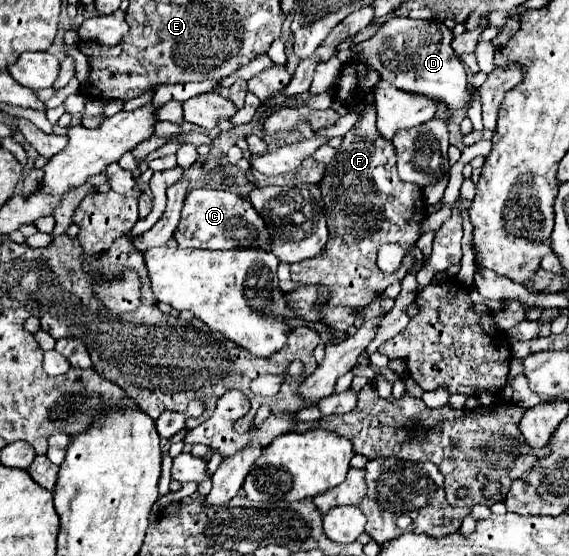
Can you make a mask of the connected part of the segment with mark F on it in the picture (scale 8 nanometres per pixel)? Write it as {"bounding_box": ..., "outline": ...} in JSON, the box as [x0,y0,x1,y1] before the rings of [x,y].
{"bounding_box":[291,107,427,331],"outline":[[[371,107],[371,109],[363,111],[357,125],[349,133],[345,133],[343,145],[339,147],[339,155],[327,165],[325,177],[321,179],[321,189],[323,189],[323,199],[325,199],[325,219],[329,225],[329,241],[327,241],[323,253],[319,253],[319,257],[311,257],[307,261],[297,261],[295,265],[291,265],[291,279],[297,285],[323,283],[329,287],[331,297],[323,309],[323,321],[337,331],[345,331],[347,327],[351,327],[357,319],[359,309],[363,309],[375,301],[381,301],[385,289],[393,281],[401,281],[403,275],[407,273],[407,269],[411,267],[411,263],[415,261],[411,255],[405,255],[401,267],[391,275],[383,273],[377,267],[379,247],[385,243],[395,243],[403,249],[407,249],[407,245],[415,245],[415,241],[421,235],[419,225],[427,215],[423,191],[413,183],[403,183],[399,179],[399,175],[395,173],[395,165],[397,165],[395,147],[391,145],[391,141],[383,141],[383,137],[377,135],[375,109]]]}

